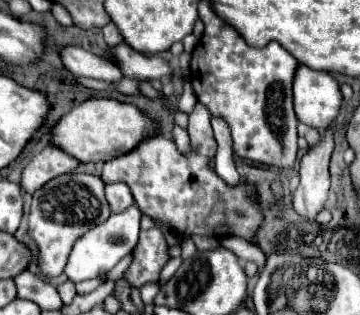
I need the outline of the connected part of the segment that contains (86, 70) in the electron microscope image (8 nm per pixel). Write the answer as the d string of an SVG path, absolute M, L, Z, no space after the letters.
M66 46L60 50L60 58L64 62L64 66L76 74L76 76L84 76L84 78L94 78L94 80L104 80L104 82L120 82L124 78L122 70L110 62L104 56L92 54L80 46Z

